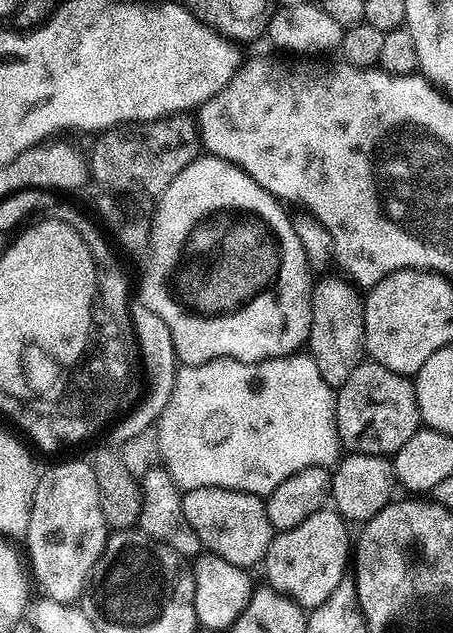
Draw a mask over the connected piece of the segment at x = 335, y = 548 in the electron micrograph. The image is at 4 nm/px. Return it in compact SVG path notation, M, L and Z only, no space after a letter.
M332 507L315 511L299 527L280 530L265 553L263 570L270 586L281 590L302 609L310 611L327 602L335 587L346 580L345 568L351 565L350 526Z

